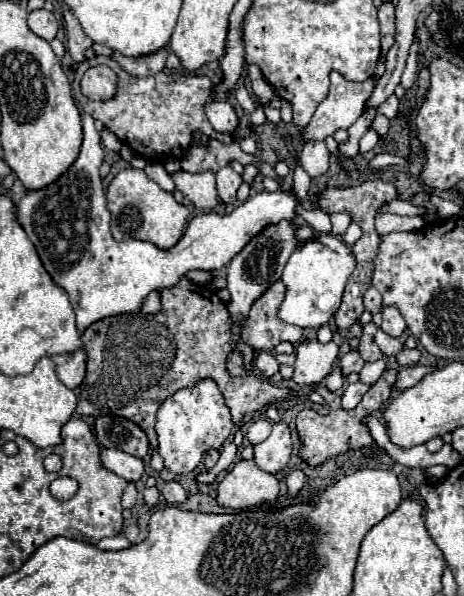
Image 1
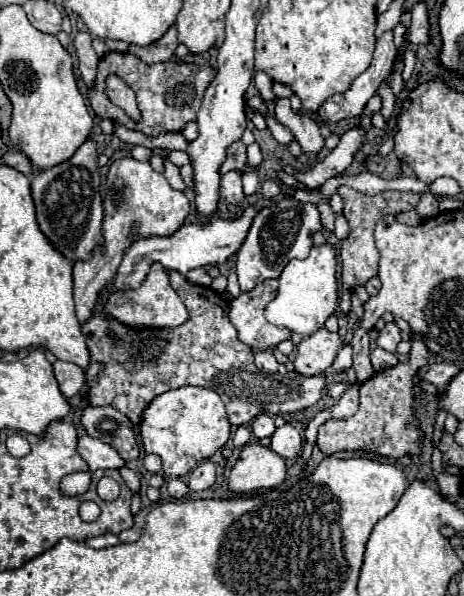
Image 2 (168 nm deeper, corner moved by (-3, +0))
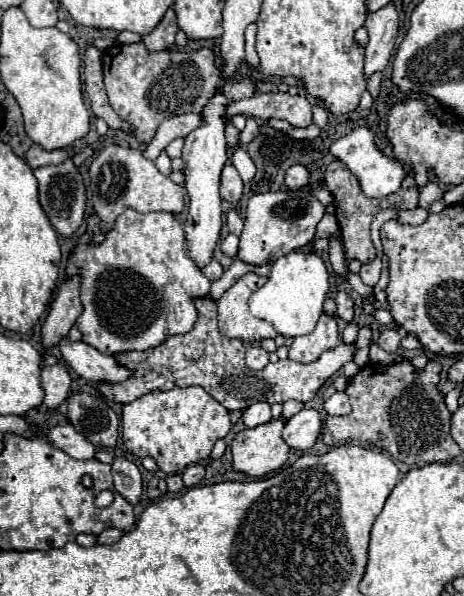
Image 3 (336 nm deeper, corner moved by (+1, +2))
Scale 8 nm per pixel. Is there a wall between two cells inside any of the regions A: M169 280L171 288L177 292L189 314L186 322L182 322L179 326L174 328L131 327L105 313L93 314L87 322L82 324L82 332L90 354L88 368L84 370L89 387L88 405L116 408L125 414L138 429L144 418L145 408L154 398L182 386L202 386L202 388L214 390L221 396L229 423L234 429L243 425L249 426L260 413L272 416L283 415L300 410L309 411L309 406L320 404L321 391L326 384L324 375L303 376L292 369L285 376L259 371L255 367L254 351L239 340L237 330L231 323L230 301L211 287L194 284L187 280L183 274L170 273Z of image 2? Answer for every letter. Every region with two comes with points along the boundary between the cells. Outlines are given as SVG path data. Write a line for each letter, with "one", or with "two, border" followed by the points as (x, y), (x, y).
A: one

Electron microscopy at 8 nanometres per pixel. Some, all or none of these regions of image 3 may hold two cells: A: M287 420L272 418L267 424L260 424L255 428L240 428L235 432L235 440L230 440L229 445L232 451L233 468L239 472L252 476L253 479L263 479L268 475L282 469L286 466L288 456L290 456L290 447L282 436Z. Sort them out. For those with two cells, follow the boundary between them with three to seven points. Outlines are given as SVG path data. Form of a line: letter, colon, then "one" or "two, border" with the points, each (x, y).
A: one

